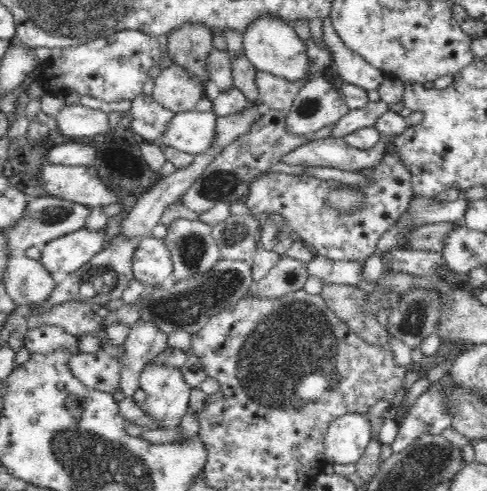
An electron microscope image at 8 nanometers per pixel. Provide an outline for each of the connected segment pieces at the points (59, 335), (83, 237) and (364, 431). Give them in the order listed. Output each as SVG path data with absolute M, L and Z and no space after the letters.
M43 324L27 329L24 335L30 355L48 355L59 349L70 351L73 356L81 352L78 337L60 326Z
M85 227L56 238L42 248L41 264L51 274L59 270L65 270L69 274L75 272L94 256L102 253L107 245L104 234L106 230L90 231Z
M344 414L330 422L325 434L325 459L328 463L352 464L359 461L372 440L372 425L366 414Z

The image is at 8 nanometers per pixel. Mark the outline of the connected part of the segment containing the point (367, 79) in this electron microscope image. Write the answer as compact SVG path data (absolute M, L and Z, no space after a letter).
M331 16L323 20L323 41L331 56L330 66L342 80L366 91L377 90L385 74L368 64L362 56L350 50L332 27Z

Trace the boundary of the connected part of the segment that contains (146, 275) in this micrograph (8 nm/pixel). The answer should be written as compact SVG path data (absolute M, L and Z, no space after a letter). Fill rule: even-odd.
M152 234L143 238L135 248L131 268L136 278L147 288L158 286L173 272L171 253L165 241Z

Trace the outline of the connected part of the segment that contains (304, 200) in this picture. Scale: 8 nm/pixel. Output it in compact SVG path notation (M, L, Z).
M387 150L384 158L380 159L382 159L382 162L378 166L360 170L360 172L369 178L373 178L375 183L367 187L354 188L360 189L364 193L364 204L362 204L360 211L352 215L350 213L340 213L340 211L332 209L325 199L333 188L343 187L346 184L342 184L340 181L333 179L324 180L315 178L305 173L301 175L290 175L282 172L266 172L258 180L252 182L250 194L244 200L253 215L264 214L266 212L267 214L280 214L280 216L283 216L289 229L294 230L301 241L314 247L317 255L320 257L328 258L329 260L354 260L355 262L365 263L372 254L377 252L377 245L381 237L406 213L409 202L414 195L411 183L412 177L408 170L404 168L403 162L391 150Z

